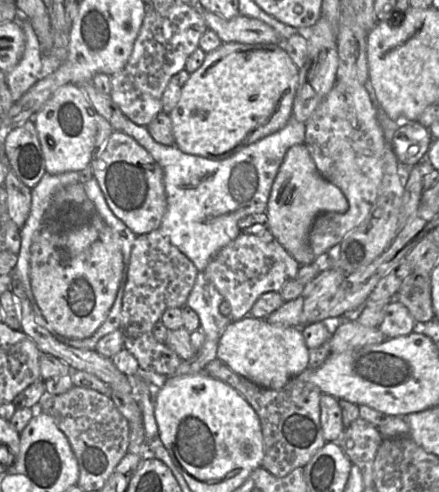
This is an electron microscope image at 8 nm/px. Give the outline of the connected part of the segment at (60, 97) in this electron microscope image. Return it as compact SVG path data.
M72 84L57 89L31 121L37 130L46 173L51 175L79 172L90 166L96 152L114 131L111 124L95 111L80 86Z

